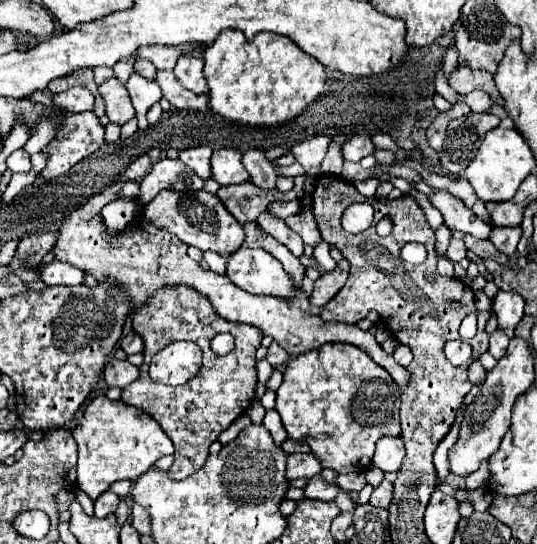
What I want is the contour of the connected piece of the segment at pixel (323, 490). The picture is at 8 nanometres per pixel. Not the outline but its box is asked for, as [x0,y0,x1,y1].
[306,476,339,501]

